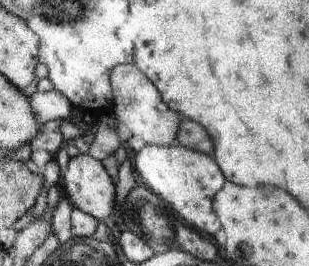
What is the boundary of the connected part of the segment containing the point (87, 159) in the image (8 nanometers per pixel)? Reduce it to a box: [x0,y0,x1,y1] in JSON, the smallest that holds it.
[61,155,116,221]

